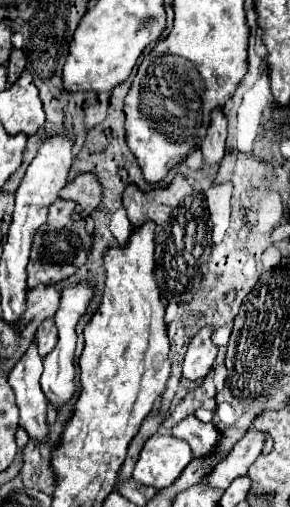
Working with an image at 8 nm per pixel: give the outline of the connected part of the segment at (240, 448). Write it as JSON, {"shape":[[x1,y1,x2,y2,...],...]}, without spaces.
{"shape":[[248,431,234,447,232,451,226,455,226,459,222,459,206,477,206,485,208,487,216,487,216,489,228,489,228,485,238,479,244,477,248,473,248,467,252,465,252,461,262,453,262,445,264,445,264,433,262,431]]}

